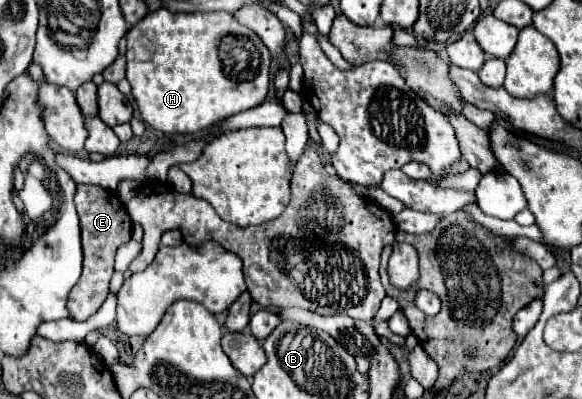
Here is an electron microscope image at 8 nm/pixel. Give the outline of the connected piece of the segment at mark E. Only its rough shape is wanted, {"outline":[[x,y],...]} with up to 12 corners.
{"outline":[[77,185],[83,273],[67,307],[89,319],[107,299],[131,219],[113,191]]}

